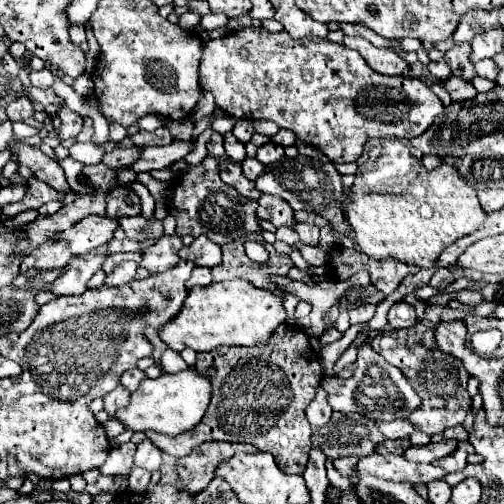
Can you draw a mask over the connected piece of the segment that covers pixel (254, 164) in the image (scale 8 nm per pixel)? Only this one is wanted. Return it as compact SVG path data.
M246 158L246 160L242 162L242 170L244 170L244 176L246 176L248 180L256 180L258 176L264 174L264 166L262 166L256 158Z

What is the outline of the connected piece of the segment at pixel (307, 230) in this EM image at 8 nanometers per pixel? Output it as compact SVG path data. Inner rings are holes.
M294 222L294 224L292 224L292 230L296 230L296 234L300 236L300 240L306 242L306 244L316 244L316 242L318 242L320 228L314 226L314 224L308 224L308 222Z

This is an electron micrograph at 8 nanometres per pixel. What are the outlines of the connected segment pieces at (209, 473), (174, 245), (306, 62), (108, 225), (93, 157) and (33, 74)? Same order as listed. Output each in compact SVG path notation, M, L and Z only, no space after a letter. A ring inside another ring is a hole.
M204 442L194 448L188 456L178 460L178 482L188 494L202 492L214 478L218 464L224 458L232 458L236 452L256 452L252 444L232 444L232 442Z
M178 234L172 236L162 236L158 242L148 246L142 254L142 268L148 268L150 272L164 272L170 270L180 262L178 250L182 248L182 240Z
M244 28L210 40L200 60L200 86L214 94L218 108L248 120L272 120L280 128L292 130L302 142L316 146L330 162L356 162L368 138L388 136L412 140L432 126L434 118L444 110L440 98L418 78L376 74L356 50L328 38L292 38L286 30L270 32L266 28ZM248 48L248 58L240 58L238 50Z
M88 216L76 226L60 234L60 240L68 238L72 254L88 254L90 250L106 244L114 236L114 220L108 216Z
M76 142L76 144L72 146L70 154L72 154L74 160L78 160L78 162L82 162L82 164L96 164L96 162L100 162L102 156L104 156L104 152L102 152L96 144L92 144L92 142L86 142L86 144Z
M42 68L42 70L30 70L30 82L34 86L40 86L40 88L50 88L52 86L52 72L48 68Z

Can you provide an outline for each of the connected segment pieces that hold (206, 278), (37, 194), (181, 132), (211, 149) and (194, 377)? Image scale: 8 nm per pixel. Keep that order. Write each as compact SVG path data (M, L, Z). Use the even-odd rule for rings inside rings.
M194 268L192 270L192 276L188 278L186 286L188 288L194 288L194 286L208 286L212 282L212 274L210 274L210 268Z
M30 178L30 180L26 182L26 194L24 194L24 198L22 198L20 202L16 202L16 204L11 204L11 206L16 206L18 210L15 211L14 207L12 207L11 216L7 218L15 217L22 212L22 210L40 208L40 206L52 200L62 200L64 197L65 194L54 190L54 188L48 186L46 182L42 182L42 180L38 180L38 178Z
M188 119L171 121L168 124L168 128L176 140L188 140L192 137L194 130L194 123Z
M212 134L212 138L210 138L210 142L206 144L208 146L208 154L212 154L212 156L224 156L226 154L226 148L224 148L224 136L222 134Z
M186 368L178 374L162 374L158 378L144 378L138 386L138 390L132 394L132 402L128 408L118 412L118 420L126 426L126 430L132 432L146 432L154 430L160 434L180 434L184 430L190 430L196 426L202 416L206 414L206 408L212 398L212 382L208 376L198 374L194 368Z

